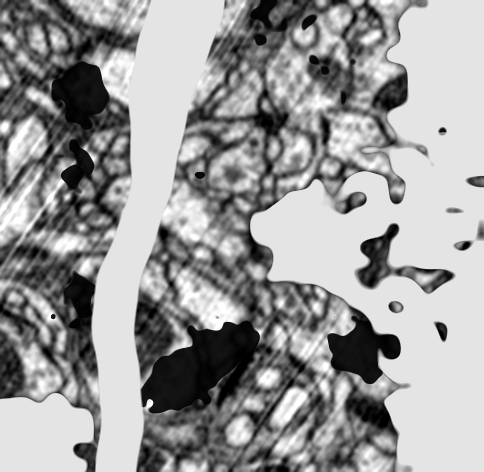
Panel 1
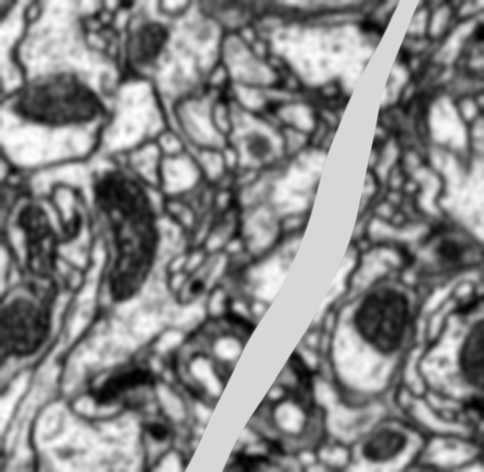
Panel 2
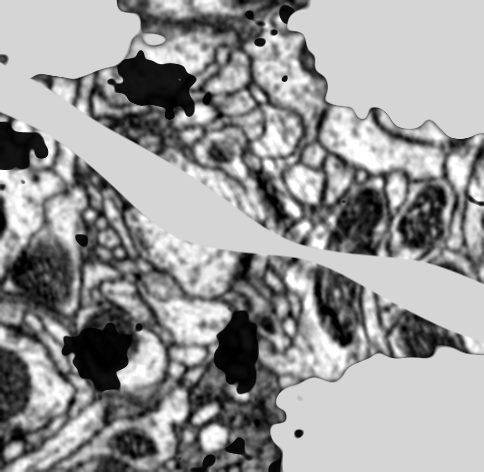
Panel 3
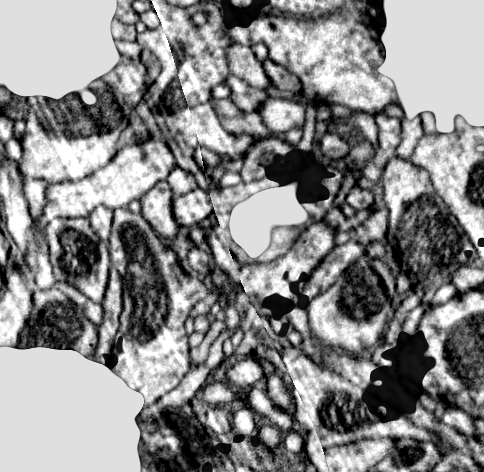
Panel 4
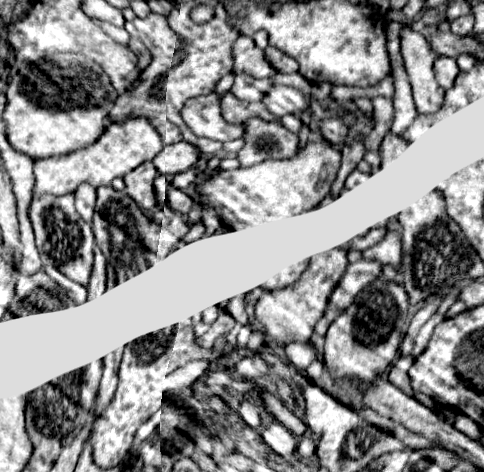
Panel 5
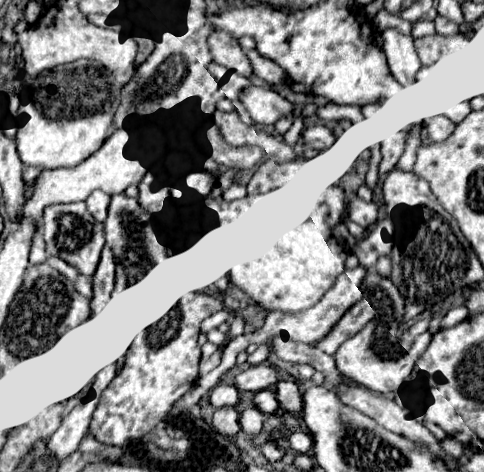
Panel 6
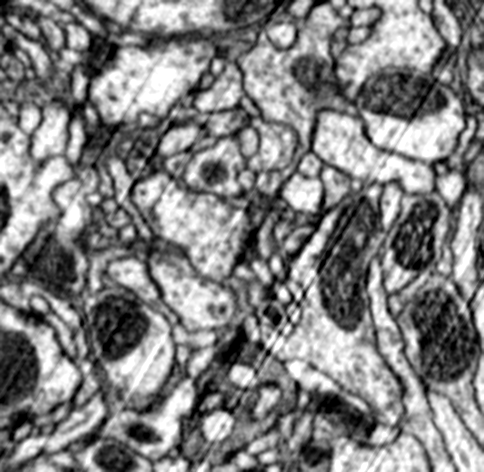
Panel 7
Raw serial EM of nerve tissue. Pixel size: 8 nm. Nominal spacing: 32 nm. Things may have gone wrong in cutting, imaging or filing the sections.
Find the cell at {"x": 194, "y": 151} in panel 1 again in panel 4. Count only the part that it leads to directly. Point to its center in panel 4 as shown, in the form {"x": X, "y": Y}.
{"x": 281, "y": 116}

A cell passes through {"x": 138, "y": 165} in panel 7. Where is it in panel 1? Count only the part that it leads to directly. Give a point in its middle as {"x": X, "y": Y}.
{"x": 113, "y": 166}

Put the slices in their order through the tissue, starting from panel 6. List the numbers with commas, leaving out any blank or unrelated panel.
6, 4, 5, 3, 7, 2, 1

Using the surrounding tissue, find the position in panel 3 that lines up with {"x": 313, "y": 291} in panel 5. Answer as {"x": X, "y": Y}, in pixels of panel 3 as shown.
{"x": 171, "y": 305}

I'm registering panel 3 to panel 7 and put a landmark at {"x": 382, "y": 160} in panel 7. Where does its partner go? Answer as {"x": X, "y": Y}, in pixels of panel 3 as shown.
{"x": 389, "y": 144}

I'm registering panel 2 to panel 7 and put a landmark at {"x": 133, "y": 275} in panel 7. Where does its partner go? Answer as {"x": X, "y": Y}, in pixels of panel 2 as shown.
{"x": 372, "y": 265}

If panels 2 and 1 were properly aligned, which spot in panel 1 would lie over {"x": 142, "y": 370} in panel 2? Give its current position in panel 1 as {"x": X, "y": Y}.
{"x": 352, "y": 400}

